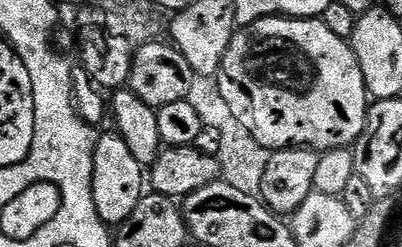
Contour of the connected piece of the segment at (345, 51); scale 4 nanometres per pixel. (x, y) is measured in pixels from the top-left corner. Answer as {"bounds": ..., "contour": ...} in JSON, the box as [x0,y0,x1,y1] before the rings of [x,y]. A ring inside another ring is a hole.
{"bounds":[217,16,368,153],"contour":[[[265,16],[251,24],[243,24],[235,31],[232,42],[224,54],[224,62],[220,66],[217,74],[217,82],[220,86],[220,94],[224,94],[224,99],[228,102],[228,107],[232,109],[232,114],[236,114],[236,119],[269,150],[280,148],[300,148],[308,147],[317,150],[319,153],[327,152],[329,148],[350,148],[354,146],[365,129],[365,122],[368,109],[368,93],[364,74],[360,70],[360,62],[356,62],[356,54],[351,50],[349,43],[342,40],[320,18],[295,18],[293,16]]]}

